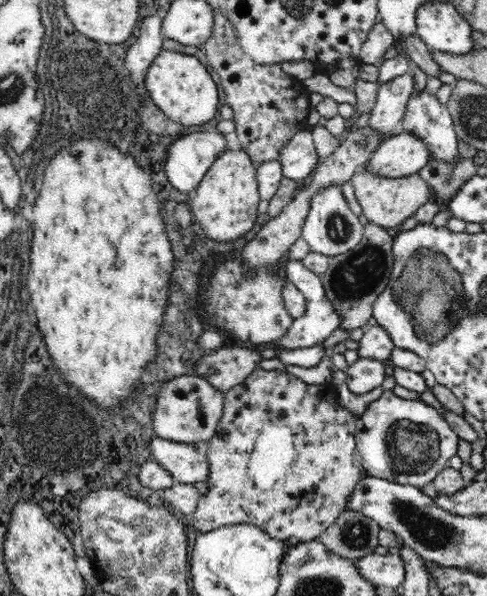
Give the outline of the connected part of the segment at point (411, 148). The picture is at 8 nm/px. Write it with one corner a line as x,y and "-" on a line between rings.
413,134
385,138
369,162
369,172
381,178
409,178
429,164
429,148

